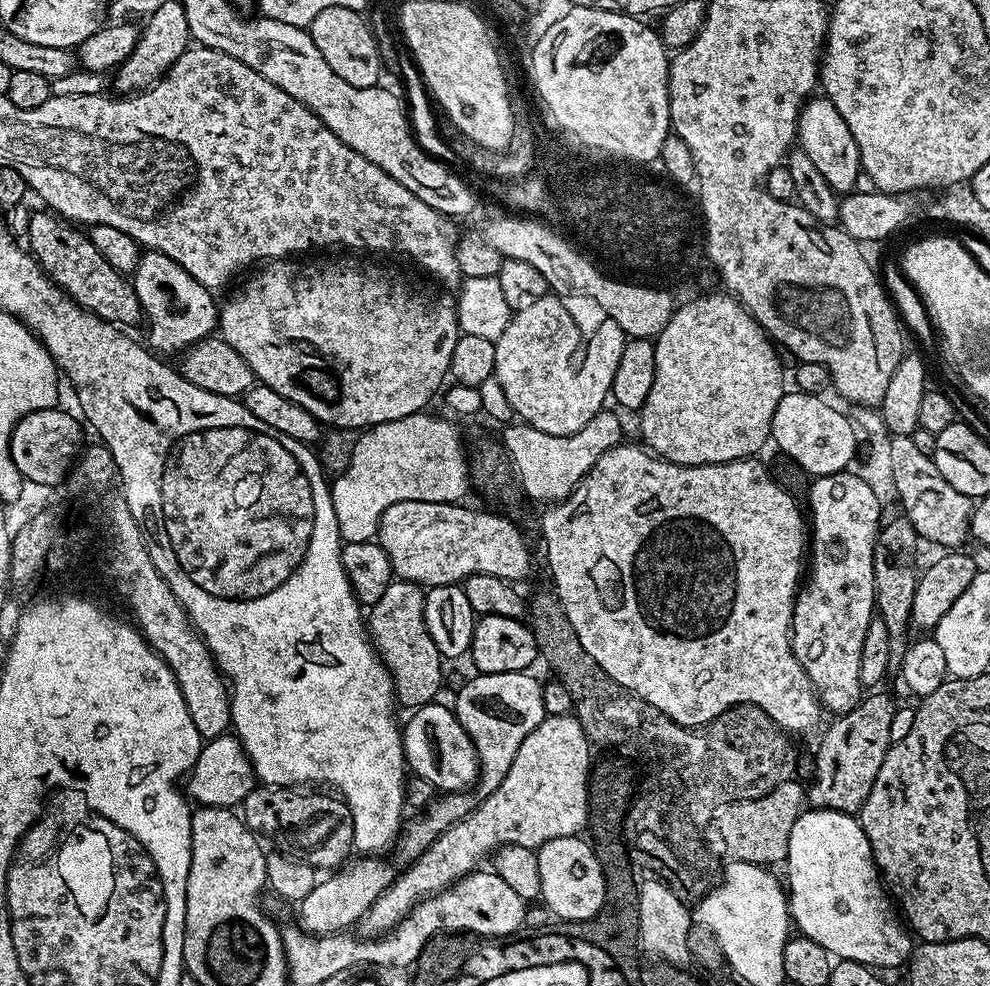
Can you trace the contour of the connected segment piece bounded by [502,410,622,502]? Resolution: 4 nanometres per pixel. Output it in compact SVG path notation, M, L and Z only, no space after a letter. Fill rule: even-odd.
M602 410L582 430L574 434L559 436L558 434L542 434L542 430L534 430L534 426L523 422L513 423L505 427L502 435L504 451L510 457L516 474L516 479L522 485L525 497L544 502L559 502L567 500L572 489L583 481L584 477L606 454L606 450L621 443L620 420L609 410Z

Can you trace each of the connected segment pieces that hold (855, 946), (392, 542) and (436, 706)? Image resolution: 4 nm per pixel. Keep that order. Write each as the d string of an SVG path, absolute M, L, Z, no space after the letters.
M817 807L801 812L790 834L787 868L788 910L799 935L818 942L836 960L853 960L873 970L901 967L911 957L913 937L886 891L855 815Z
M394 502L382 514L378 543L390 558L393 573L425 589L460 584L470 575L494 575L509 582L524 580L532 572L532 552L512 520L499 511L479 512L463 503Z
M440 703L423 704L409 715L412 717L408 725L405 723L402 728L404 758L415 775L430 782L441 793L463 792L477 783L480 760L470 734L466 734L462 722L458 722L455 711Z

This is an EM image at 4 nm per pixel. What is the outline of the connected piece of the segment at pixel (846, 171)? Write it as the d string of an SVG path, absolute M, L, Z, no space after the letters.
M816 94L804 101L804 107L800 109L800 117L796 123L796 138L798 146L810 156L834 193L847 194L857 187L856 179L861 179L862 176L858 142L854 142L850 126L842 122L838 106L834 106L834 102L830 102L827 96Z

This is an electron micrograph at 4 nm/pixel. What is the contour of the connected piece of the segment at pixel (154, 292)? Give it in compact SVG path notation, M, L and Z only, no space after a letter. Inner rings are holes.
M141 251L140 261L131 277L143 315L148 322L148 340L157 353L179 354L200 340L207 340L218 328L218 300L202 282L198 282L178 262L166 254Z

